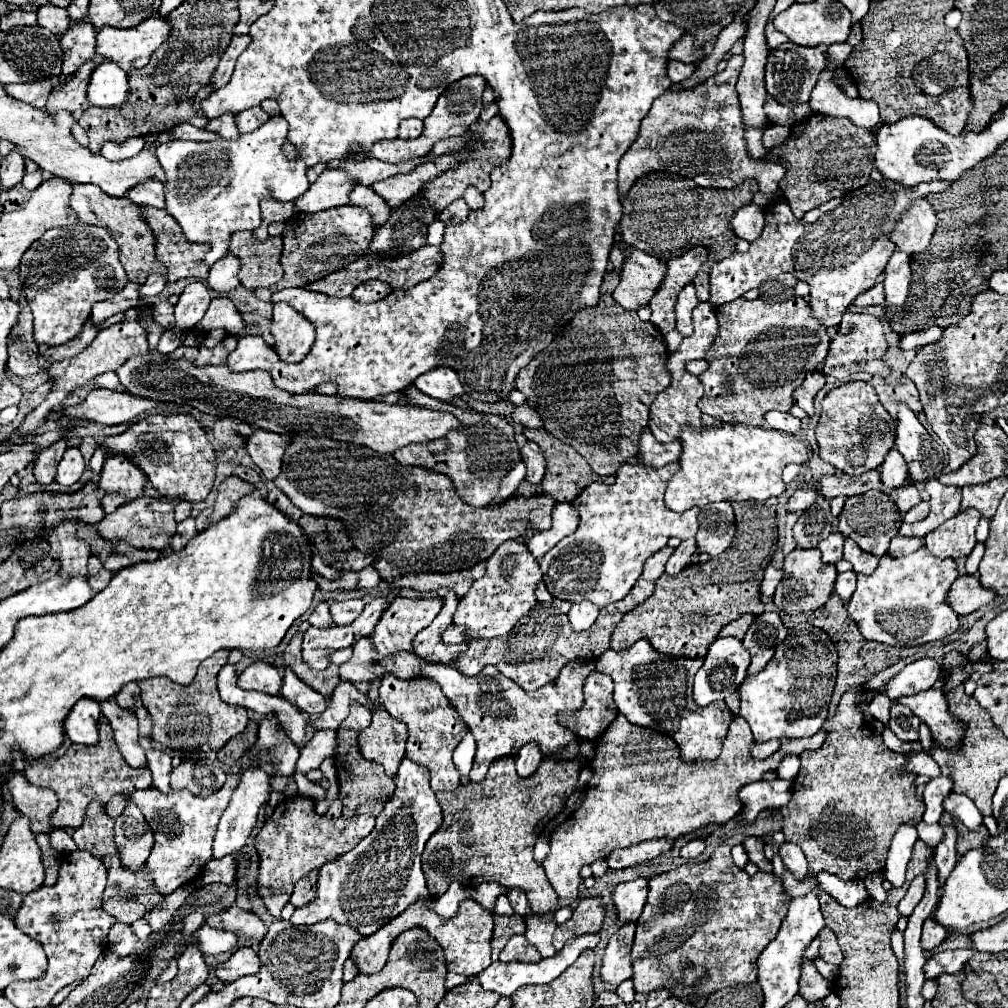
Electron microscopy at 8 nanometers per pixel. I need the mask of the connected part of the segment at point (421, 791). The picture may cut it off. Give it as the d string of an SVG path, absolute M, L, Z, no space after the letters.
M404 759L394 781L396 793L376 817L374 831L338 863L326 863L320 869L316 897L306 907L294 911L290 919L294 925L314 925L322 919L334 919L342 925L350 923L362 935L372 935L408 905L428 897L420 855L430 835L440 827L442 811L430 789L430 773L424 765Z

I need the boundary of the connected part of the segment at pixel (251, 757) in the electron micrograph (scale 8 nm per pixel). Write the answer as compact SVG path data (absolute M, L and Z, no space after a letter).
M262 719L256 745L242 757L242 765L258 765L270 777L288 777L296 771L300 749L288 739L280 721Z

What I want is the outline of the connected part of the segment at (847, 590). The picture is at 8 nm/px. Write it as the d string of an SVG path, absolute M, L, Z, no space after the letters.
M846 571L846 573L838 573L838 579L836 579L836 593L842 597L842 599L850 599L852 593L856 591L856 573L854 571Z

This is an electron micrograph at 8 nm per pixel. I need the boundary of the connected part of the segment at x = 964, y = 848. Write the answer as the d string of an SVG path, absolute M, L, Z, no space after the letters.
M956 821L956 829L958 829L958 843L956 843L958 855L968 853L970 849L982 849L986 845L986 841L990 839L990 833L984 825L980 825L976 831L970 831L960 821Z

